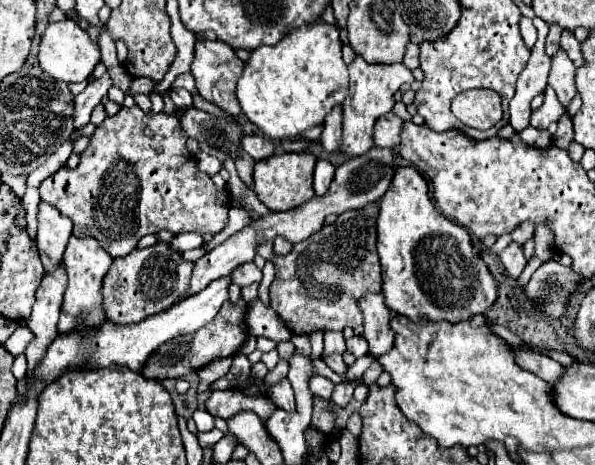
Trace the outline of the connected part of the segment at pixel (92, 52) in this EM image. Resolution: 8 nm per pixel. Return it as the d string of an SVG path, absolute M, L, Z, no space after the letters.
M72 20L54 22L46 28L46 32L42 36L38 62L40 62L40 68L56 80L84 82L84 80L88 80L88 76L92 74L92 70L100 62L100 46L76 22L72 22Z

